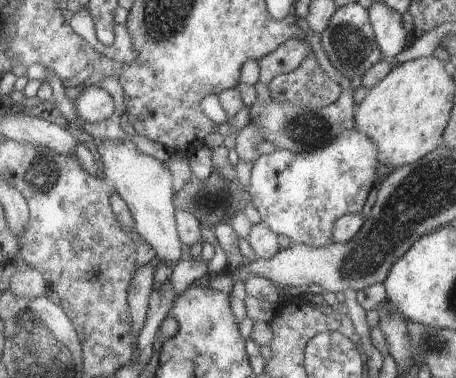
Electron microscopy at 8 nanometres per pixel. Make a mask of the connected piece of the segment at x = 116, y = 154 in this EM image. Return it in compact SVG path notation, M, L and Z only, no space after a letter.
M115 140L98 145L94 155L102 165L104 179L111 191L126 203L135 224L134 230L140 238L152 247L160 263L176 264L182 258L175 225L176 208L173 205L176 180L165 162L141 153L128 142L115 143Z

